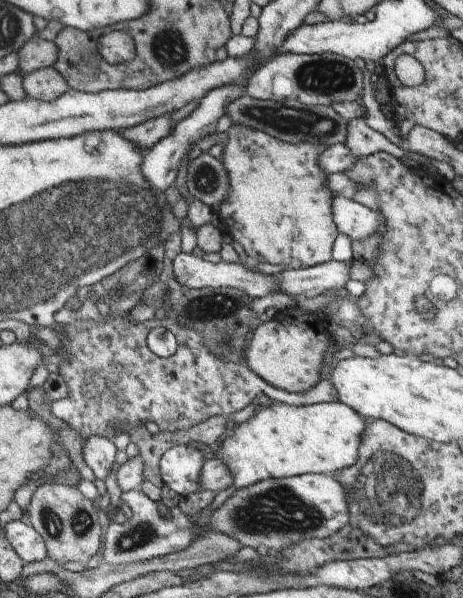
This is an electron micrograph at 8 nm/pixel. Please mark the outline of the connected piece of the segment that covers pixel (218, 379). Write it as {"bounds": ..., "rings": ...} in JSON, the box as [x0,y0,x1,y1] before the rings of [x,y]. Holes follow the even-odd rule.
{"bounds":[51,313,338,449],"rings":[[[128,313],[119,318],[109,316],[105,324],[71,322],[64,328],[68,337],[61,337],[58,332],[54,331],[60,340],[57,354],[60,355],[63,350],[68,353],[66,362],[59,365],[59,374],[67,383],[69,395],[65,399],[52,402],[51,411],[55,416],[64,420],[69,427],[80,430],[84,439],[83,449],[86,441],[90,440],[92,435],[113,438],[120,434],[115,426],[121,422],[142,425],[146,421],[152,421],[157,423],[163,431],[179,431],[179,429],[189,429],[197,423],[203,423],[217,416],[231,416],[232,413],[249,407],[251,401],[257,401],[257,397],[263,395],[269,397],[273,402],[283,402],[296,407],[338,400],[337,391],[330,379],[321,379],[305,393],[293,393],[271,385],[246,363],[223,362],[209,351],[202,334],[179,326],[177,321],[157,319],[134,325],[127,319]],[[159,324],[171,329],[179,337],[179,349],[175,355],[168,358],[162,358],[157,353],[153,353],[147,341],[151,331]]]}

